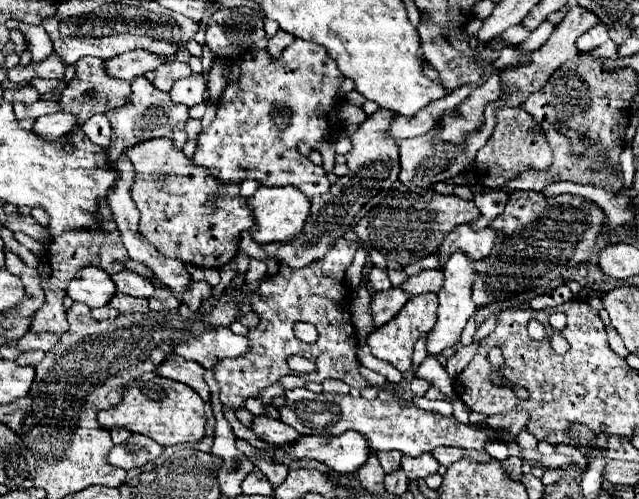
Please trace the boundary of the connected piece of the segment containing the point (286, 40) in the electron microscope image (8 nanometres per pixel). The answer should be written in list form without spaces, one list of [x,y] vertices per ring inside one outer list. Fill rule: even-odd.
[[[278,30],[278,34],[276,36],[272,36],[270,38],[270,42],[268,42],[268,52],[270,52],[270,56],[274,54],[274,56],[278,56],[288,44],[292,44],[294,42],[294,38],[292,38],[292,34],[288,34],[288,32],[284,32],[284,30]]]

